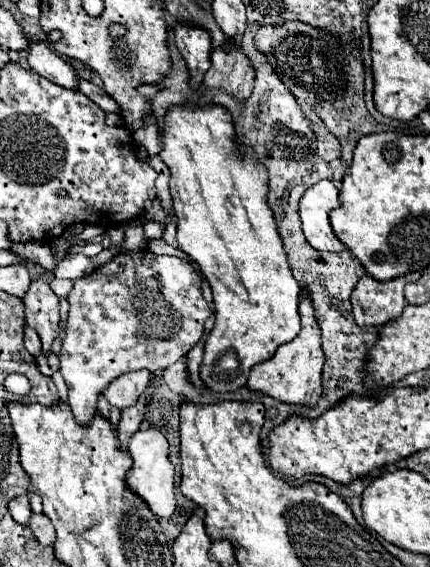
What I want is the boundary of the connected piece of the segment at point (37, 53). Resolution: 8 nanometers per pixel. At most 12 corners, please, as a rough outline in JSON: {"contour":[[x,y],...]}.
{"contour":[[31,39],[27,61],[49,81],[77,89],[75,71],[45,41]]}

